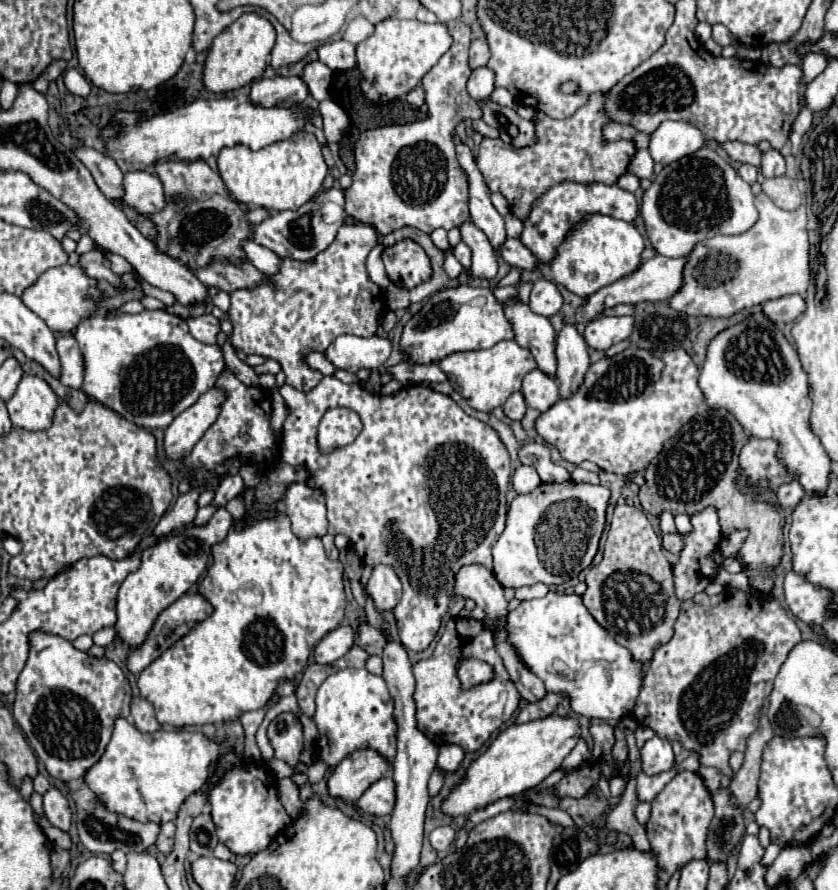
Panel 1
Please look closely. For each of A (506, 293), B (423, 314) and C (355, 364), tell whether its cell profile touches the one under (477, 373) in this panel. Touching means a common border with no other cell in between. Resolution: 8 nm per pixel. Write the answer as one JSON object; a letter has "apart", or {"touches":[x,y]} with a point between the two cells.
{"A":"apart","B":{"touches":[475,349]},"C":"apart"}

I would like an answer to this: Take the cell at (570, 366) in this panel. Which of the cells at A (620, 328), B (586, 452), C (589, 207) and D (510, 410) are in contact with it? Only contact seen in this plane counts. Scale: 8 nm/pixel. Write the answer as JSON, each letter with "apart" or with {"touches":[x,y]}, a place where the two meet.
{"A":{"touches":[584,339]},"B":{"touches":[579,386]},"C":"apart","D":"apart"}

